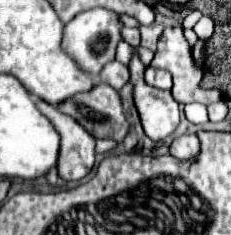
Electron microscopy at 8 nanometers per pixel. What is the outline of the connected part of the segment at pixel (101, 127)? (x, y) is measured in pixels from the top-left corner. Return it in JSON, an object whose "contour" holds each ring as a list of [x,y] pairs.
{"contour":[[[98,83],[92,91],[76,95],[76,99],[70,99],[68,103],[60,103],[58,111],[74,117],[96,139],[122,141],[128,133],[120,95],[106,83]]]}

